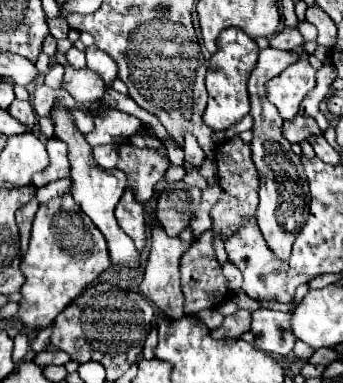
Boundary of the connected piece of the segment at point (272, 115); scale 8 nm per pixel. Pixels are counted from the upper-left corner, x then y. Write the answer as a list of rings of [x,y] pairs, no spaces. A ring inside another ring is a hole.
[[[264,48],[260,50],[260,58],[258,64],[248,80],[248,92],[250,92],[250,104],[252,104],[252,118],[254,118],[254,140],[252,140],[252,158],[254,164],[258,168],[260,174],[260,206],[258,206],[258,226],[260,232],[270,246],[278,246],[278,244],[290,244],[288,250],[282,252],[274,252],[274,256],[278,256],[280,260],[288,260],[290,258],[290,250],[292,244],[296,240],[296,236],[300,234],[300,230],[306,224],[306,216],[308,216],[308,206],[310,206],[310,194],[308,194],[308,178],[304,172],[304,164],[302,160],[290,150],[290,142],[284,138],[282,134],[282,124],[284,120],[278,116],[278,110],[270,104],[270,100],[266,98],[266,80],[278,76],[284,68],[288,68],[290,64],[294,64],[300,58],[298,52],[294,50],[278,50],[278,48]],[[306,186],[306,206],[302,204],[302,188]]]

